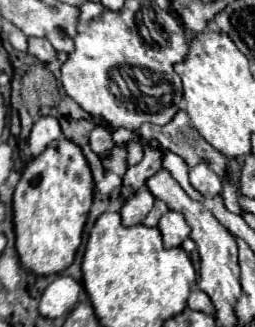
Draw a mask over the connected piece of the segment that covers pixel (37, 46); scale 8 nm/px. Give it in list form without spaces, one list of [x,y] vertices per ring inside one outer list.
[[[33,36],[27,38],[27,52],[29,52],[31,56],[43,60],[43,62],[53,60],[53,58],[57,56],[55,48],[49,46],[49,42],[45,42],[45,38],[33,38]]]

